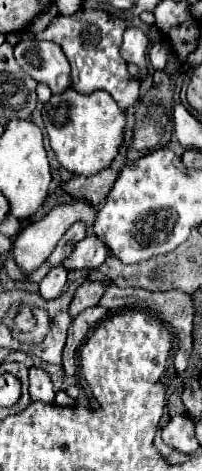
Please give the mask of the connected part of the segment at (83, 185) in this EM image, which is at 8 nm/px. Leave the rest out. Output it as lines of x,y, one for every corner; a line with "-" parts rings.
123,145
115,163
111,163
111,167
107,167
107,171
101,171
99,175
93,175
93,177
73,177
63,183
63,189
75,199
83,197
99,207
107,201
107,195
109,195
113,183
117,181
121,169
127,163
129,163
129,149
127,149
127,145

